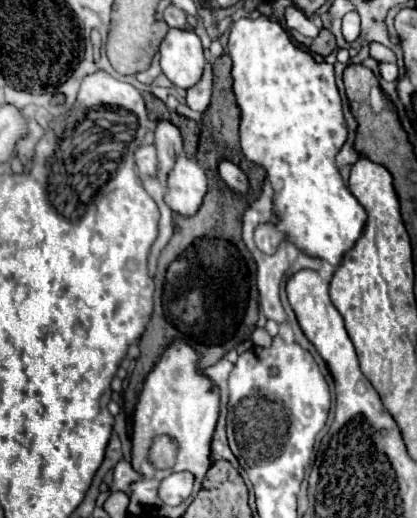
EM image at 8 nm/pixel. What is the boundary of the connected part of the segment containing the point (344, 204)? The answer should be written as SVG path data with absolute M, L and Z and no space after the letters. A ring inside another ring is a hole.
M265 16L257 20L237 20L231 26L227 50L233 60L233 90L241 110L241 150L247 160L265 168L267 180L273 186L275 222L271 220L255 228L257 248L265 254L273 254L285 240L307 256L339 266L345 252L351 250L363 234L367 212L349 192L335 166L335 154L347 140L347 128L343 124L343 106L335 86L333 66L325 62L317 64L309 52L295 46L281 24Z

